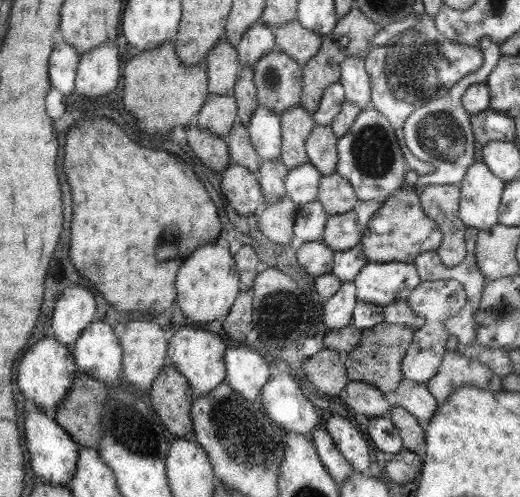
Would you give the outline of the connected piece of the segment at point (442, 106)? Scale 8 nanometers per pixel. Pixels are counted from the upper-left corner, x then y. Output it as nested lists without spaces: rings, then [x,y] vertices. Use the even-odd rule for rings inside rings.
[[[489,38],[480,39],[478,50],[482,52],[482,65],[478,70],[467,74],[459,82],[451,86],[449,93],[439,99],[425,103],[410,113],[410,117],[402,126],[402,141],[411,155],[419,160],[433,164],[435,171],[431,173],[433,181],[441,181],[441,185],[457,186],[463,179],[467,168],[478,158],[478,149],[473,131],[470,127],[470,115],[461,105],[463,92],[474,83],[481,83],[487,79],[489,73],[500,56],[499,46]]]

